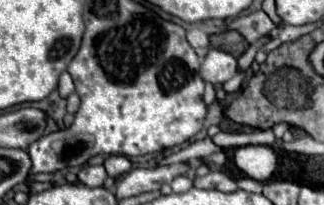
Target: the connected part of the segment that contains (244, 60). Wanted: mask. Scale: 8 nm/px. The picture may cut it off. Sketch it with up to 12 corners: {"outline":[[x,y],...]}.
{"outline":[[266,35],[238,58],[238,71],[246,71],[258,50],[271,38]]}

